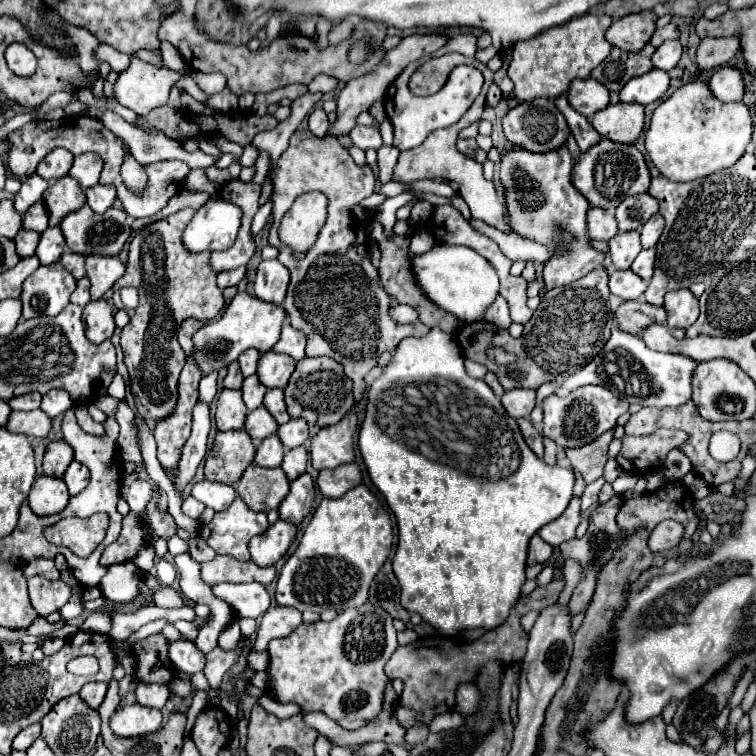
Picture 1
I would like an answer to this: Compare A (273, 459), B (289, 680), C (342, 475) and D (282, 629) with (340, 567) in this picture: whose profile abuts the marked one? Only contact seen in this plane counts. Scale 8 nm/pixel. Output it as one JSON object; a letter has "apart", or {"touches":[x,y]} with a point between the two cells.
{"A":"apart","B":{"touches":[353,607]},"C":{"touches":[343,494]},"D":{"touches":[289,606]}}

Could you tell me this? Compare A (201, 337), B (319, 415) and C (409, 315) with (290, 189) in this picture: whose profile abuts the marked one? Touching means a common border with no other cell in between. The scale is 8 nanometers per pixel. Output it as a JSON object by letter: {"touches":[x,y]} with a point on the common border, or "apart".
{"A":{"touches":[284,311]},"B":{"touches":[341,367]},"C":{"touches":[397,321]}}

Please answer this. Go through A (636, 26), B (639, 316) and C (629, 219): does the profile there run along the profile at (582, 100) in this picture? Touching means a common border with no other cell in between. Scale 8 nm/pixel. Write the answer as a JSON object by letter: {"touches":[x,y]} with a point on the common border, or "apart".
{"A":"apart","B":"apart","C":"apart"}

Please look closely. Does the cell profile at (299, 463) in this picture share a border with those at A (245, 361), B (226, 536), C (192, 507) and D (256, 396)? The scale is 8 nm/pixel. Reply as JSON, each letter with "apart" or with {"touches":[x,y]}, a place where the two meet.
{"A":"apart","B":"apart","C":"apart","D":"apart"}

